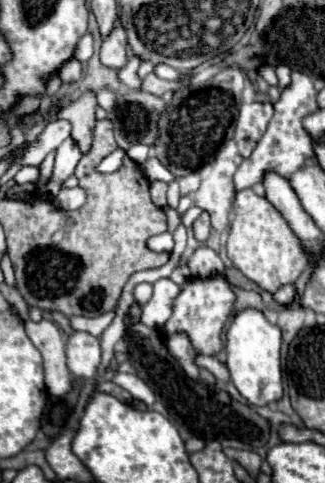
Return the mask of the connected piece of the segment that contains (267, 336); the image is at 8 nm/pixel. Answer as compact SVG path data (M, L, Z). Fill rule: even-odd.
M243 308L235 314L233 322L225 334L225 352L227 352L227 368L231 374L231 382L237 386L243 398L253 406L273 404L283 396L281 384L281 366L279 366L279 348L281 348L281 330L271 324L261 310Z

